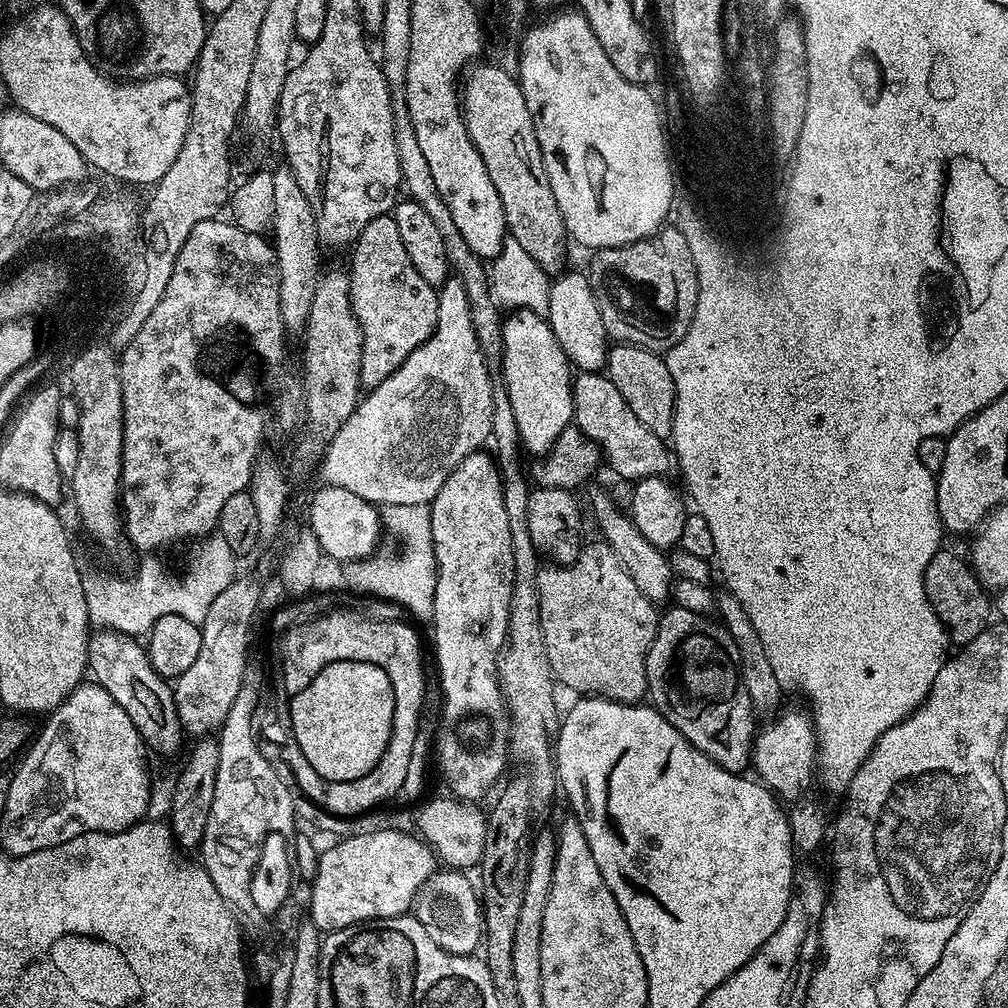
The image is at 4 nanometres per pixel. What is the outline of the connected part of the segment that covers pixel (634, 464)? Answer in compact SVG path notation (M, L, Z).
M600 372L575 373L572 382L572 419L575 427L582 430L600 447L609 464L624 480L635 482L646 476L664 476L673 471L674 456L669 445L661 437L650 434L638 418L626 406L626 398L618 394L618 386Z

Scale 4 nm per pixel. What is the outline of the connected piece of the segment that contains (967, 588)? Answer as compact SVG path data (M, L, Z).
M947 550L933 553L930 564L924 571L924 585L927 598L948 629L949 639L953 645L964 647L989 625L988 616L992 614L992 604L986 596L987 591L976 579L971 567L954 553Z

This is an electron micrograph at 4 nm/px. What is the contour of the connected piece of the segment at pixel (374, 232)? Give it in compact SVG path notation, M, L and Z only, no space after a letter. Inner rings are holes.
M395 215L374 218L374 222L362 230L351 252L350 298L364 339L360 382L371 390L390 378L411 352L432 337L438 322L440 298L434 285L414 270L414 262L410 262L410 254L406 254L406 246L402 246Z

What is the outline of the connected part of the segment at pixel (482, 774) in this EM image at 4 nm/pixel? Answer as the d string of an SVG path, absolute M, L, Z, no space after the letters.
M477 450L460 463L446 478L444 485L438 490L438 494L431 502L432 509L432 544L436 555L436 589L434 590L434 602L432 603L432 640L436 643L436 664L440 667L440 688L444 691L444 713L440 716L440 729L434 738L434 756L440 759L440 768L452 787L451 795L464 802L480 802L480 799L496 784L496 779L504 772L504 767L510 764L508 750L508 706L504 702L504 695L500 693L500 681L496 678L496 665L500 659L500 653L504 645L508 643L508 619L510 618L510 594L514 574L514 554L510 546L510 522L506 522L506 506L502 502L502 490L504 485L500 482L500 470L497 461L487 451Z

